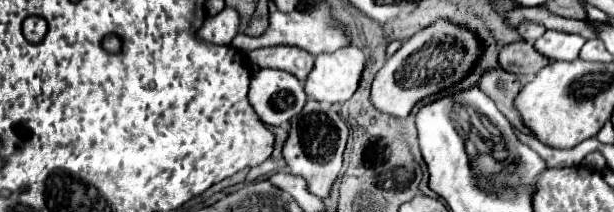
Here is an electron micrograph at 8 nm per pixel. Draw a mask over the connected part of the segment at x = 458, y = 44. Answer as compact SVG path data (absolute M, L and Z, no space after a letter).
M439 19L431 27L407 39L401 49L387 59L387 63L373 79L371 103L381 113L389 113L393 117L407 117L407 113L419 99L463 79L471 65L477 61L479 53L479 41L473 37L471 31Z

